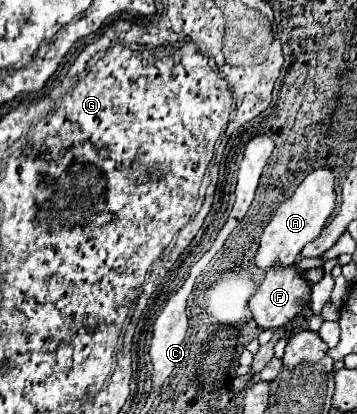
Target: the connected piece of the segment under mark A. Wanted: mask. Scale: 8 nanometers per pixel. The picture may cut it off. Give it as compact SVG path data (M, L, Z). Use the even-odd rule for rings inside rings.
M317 168L305 176L305 180L297 186L293 196L289 196L271 216L271 222L265 226L259 240L255 266L269 268L275 262L281 262L283 266L297 262L297 256L303 250L303 246L311 242L315 236L319 236L333 210L335 210L335 174L331 168Z

